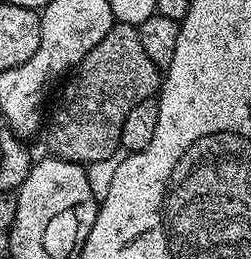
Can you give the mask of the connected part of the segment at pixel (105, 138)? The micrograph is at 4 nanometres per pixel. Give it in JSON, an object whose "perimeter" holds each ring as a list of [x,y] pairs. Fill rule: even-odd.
{"perimeter":[[[116,23],[89,49],[89,53],[70,72],[59,95],[55,112],[45,123],[47,147],[56,159],[90,165],[104,161],[120,148],[119,134],[129,109],[146,99],[156,98],[161,86],[161,69],[149,61],[141,46],[139,28]]]}

